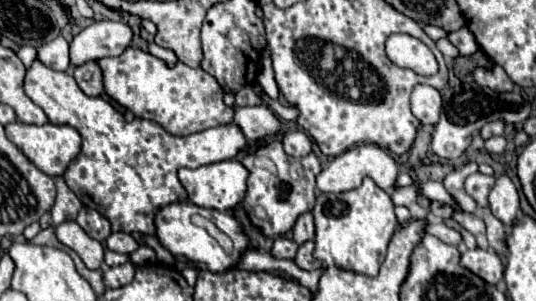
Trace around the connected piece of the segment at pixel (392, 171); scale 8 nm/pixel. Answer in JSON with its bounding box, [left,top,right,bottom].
[316,144,398,192]

